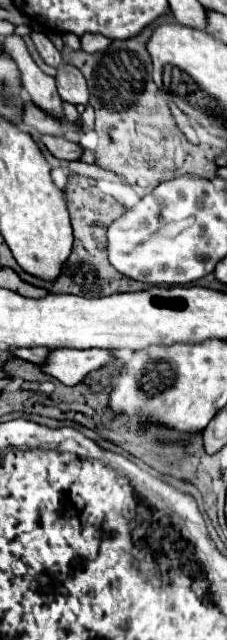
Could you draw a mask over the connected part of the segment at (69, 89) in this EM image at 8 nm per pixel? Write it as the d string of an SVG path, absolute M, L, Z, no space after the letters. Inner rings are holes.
M65 65L65 67L57 69L55 81L57 81L57 91L63 101L67 101L71 105L87 105L87 101L89 101L87 83L77 67Z

